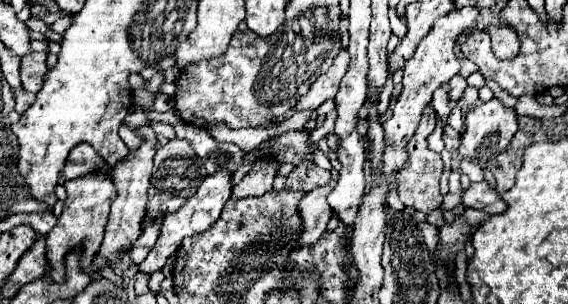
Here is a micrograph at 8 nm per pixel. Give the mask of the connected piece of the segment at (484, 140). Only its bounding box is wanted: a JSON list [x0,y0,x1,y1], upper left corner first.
[459,97,517,169]

